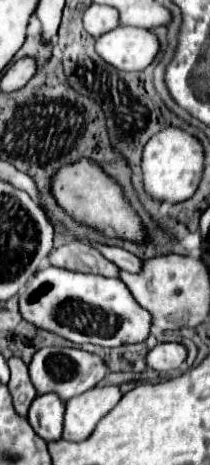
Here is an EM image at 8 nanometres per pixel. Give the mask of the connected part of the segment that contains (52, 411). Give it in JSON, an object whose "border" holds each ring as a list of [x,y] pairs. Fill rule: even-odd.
{"border":[[[41,394],[35,396],[35,400],[31,402],[27,420],[45,442],[53,442],[61,438],[63,414],[65,414],[65,404],[59,400],[57,394]]]}

